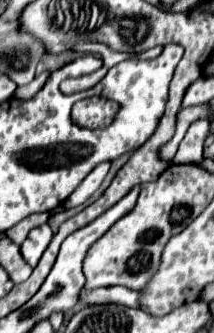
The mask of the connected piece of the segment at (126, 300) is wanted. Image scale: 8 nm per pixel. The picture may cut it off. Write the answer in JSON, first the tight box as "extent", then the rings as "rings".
{"extent":[81,287,141,309],"rings":[[[103,287],[95,291],[81,291],[83,303],[117,303],[117,305],[129,305],[133,309],[141,309],[141,291],[125,289],[125,287]]]}

